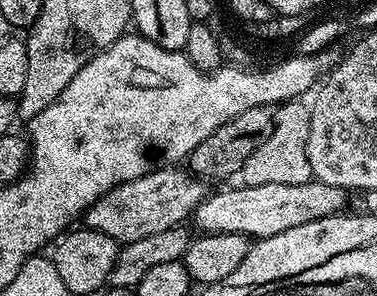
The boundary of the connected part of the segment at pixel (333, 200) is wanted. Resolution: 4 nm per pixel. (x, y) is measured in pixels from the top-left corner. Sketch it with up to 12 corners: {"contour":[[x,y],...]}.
{"contour":[[237,186],[194,209],[199,233],[251,238],[343,211],[347,189]]}

